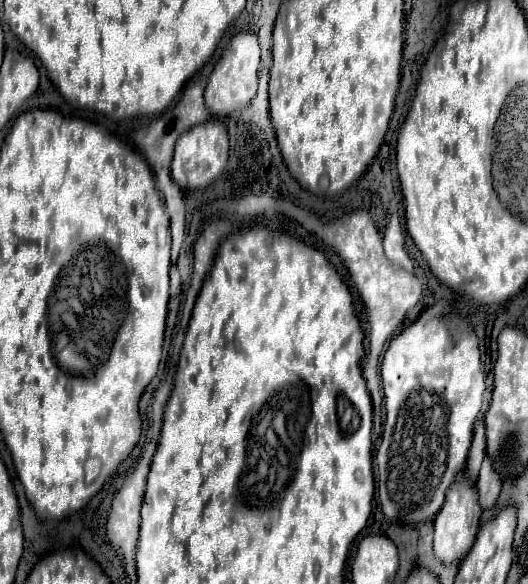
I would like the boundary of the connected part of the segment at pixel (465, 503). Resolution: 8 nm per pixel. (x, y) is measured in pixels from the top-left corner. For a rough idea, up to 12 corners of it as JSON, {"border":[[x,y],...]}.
{"border":[[465,475],[435,517],[435,557],[459,565],[479,531],[481,505]]}

